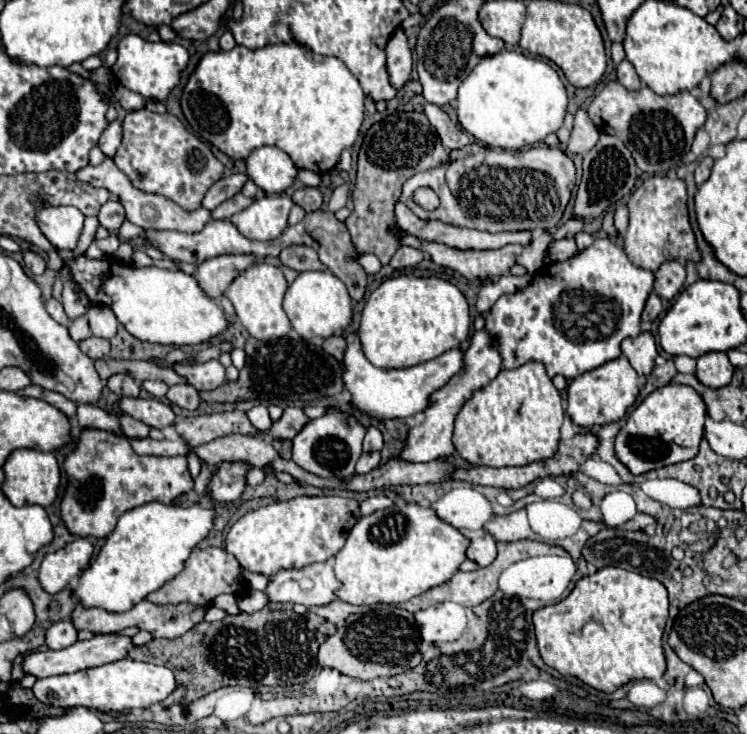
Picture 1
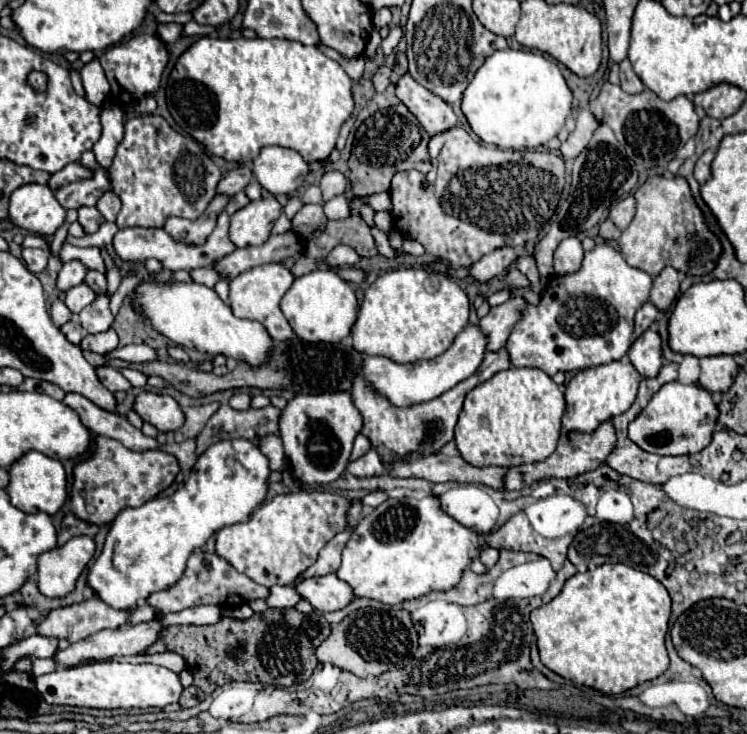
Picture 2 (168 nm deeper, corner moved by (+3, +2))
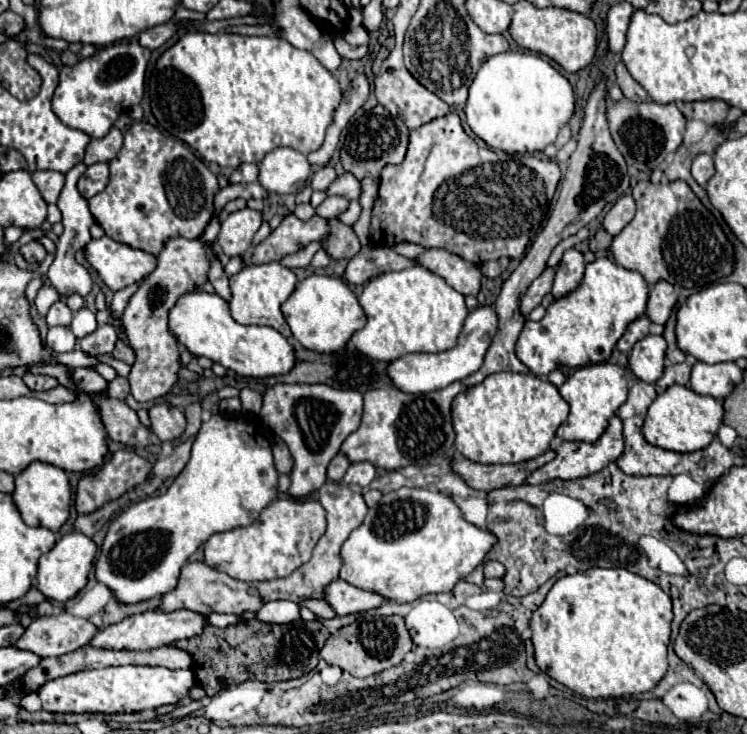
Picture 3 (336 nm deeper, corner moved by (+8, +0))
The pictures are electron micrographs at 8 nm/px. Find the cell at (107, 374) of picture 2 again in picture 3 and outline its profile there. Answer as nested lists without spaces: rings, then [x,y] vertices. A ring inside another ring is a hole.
[[[76,368],[74,370],[74,380],[78,386],[78,392],[106,392],[108,390],[108,382],[92,368]]]

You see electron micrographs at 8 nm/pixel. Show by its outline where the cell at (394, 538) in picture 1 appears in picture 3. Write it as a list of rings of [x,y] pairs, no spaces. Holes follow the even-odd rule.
[[[398,488],[384,494],[380,502],[368,510],[364,522],[344,542],[340,552],[340,578],[360,590],[374,592],[386,600],[394,600],[400,604],[414,602],[424,594],[450,592],[460,578],[468,576],[484,560],[494,542],[496,536],[492,536],[488,530],[480,530],[474,524],[468,524],[460,516],[460,510],[450,496],[444,496],[442,492],[430,488]]]

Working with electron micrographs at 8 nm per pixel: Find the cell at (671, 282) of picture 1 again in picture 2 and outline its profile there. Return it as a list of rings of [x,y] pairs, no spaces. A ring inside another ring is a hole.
[[[667,266],[665,270],[661,270],[661,274],[653,280],[653,288],[651,288],[651,302],[653,306],[657,306],[657,310],[665,312],[673,300],[679,294],[679,272],[671,266]]]

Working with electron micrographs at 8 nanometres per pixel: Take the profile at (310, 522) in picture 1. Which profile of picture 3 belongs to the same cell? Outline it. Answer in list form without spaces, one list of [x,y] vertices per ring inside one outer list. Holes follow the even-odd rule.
[[[276,498],[260,512],[260,516],[250,526],[210,536],[204,544],[204,562],[244,582],[266,582],[286,578],[310,560],[312,548],[324,532],[326,512],[318,500]]]

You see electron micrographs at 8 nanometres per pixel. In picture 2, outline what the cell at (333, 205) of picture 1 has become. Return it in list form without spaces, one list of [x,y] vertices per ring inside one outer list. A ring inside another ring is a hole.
[[[337,170],[325,172],[321,182],[319,182],[319,188],[323,192],[323,200],[331,200],[333,196],[343,194],[345,184],[347,184],[347,180],[345,180],[345,176],[341,172],[337,172]]]

